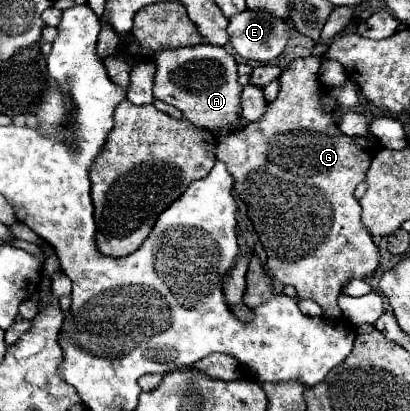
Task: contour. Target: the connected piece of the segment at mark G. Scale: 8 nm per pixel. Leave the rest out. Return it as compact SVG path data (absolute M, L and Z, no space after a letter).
M308 56L308 58L296 58L294 62L290 62L286 66L286 70L280 74L280 94L276 96L274 102L268 102L268 110L264 112L264 118L256 120L256 122L250 122L246 124L244 128L240 128L238 132L234 132L232 136L226 136L222 140L218 140L218 146L216 146L216 158L222 160L226 166L228 166L228 172L234 176L234 188L238 192L238 196L246 202L248 206L248 216L254 224L254 230L260 234L260 242L268 254L268 272L274 280L282 282L284 286L294 286L296 288L296 294L298 298L308 298L308 300L314 300L318 306L322 306L324 310L324 316L326 318L342 318L343 314L338 306L338 296L344 288L344 284L352 278L366 278L370 274L374 274L374 270L378 268L380 264L380 250L378 246L374 246L372 242L372 236L366 232L364 224L360 222L360 204L358 200L354 198L354 190L356 186L364 180L366 176L366 170L370 168L370 162L372 162L372 156L376 156L380 152L380 142L374 140L374 138L358 138L358 136L346 136L340 132L338 124L336 124L336 118L324 110L320 110L320 96L318 96L318 90L320 90L320 82L318 82L318 68L320 68L320 58L316 56Z

